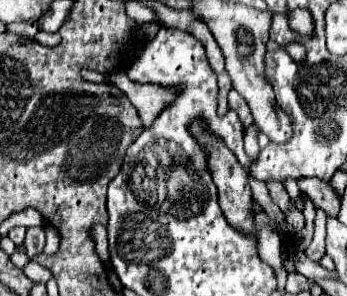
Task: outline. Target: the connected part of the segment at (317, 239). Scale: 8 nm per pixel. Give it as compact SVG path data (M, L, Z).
M317 209L317 215L315 215L315 235L313 235L313 241L309 243L309 247L305 249L305 255L313 261L319 261L323 255L325 255L325 211L323 209Z

